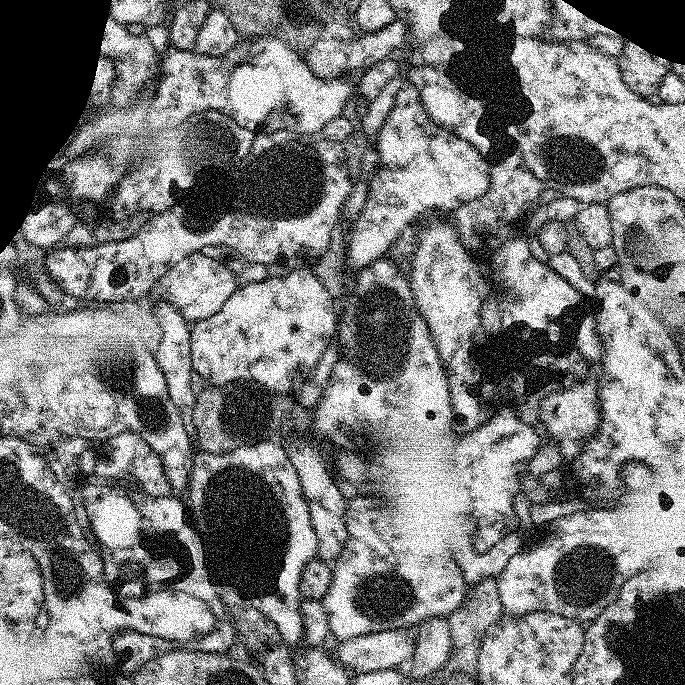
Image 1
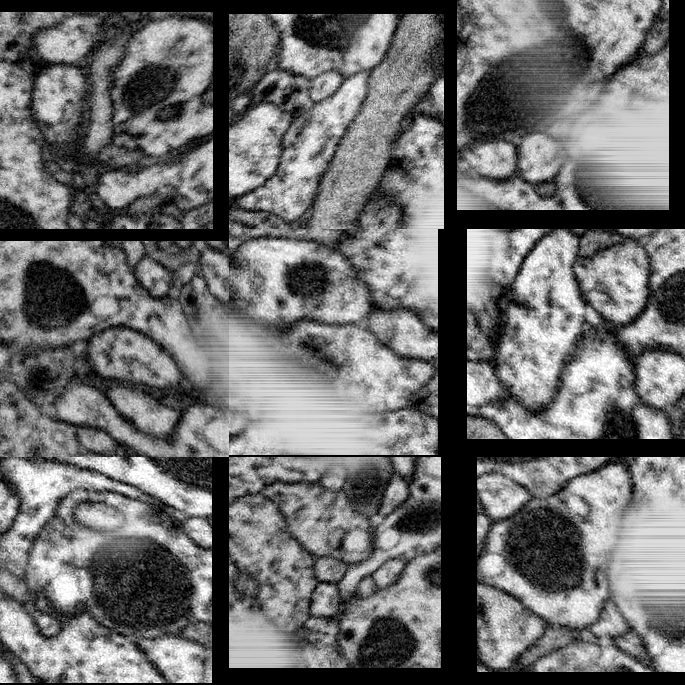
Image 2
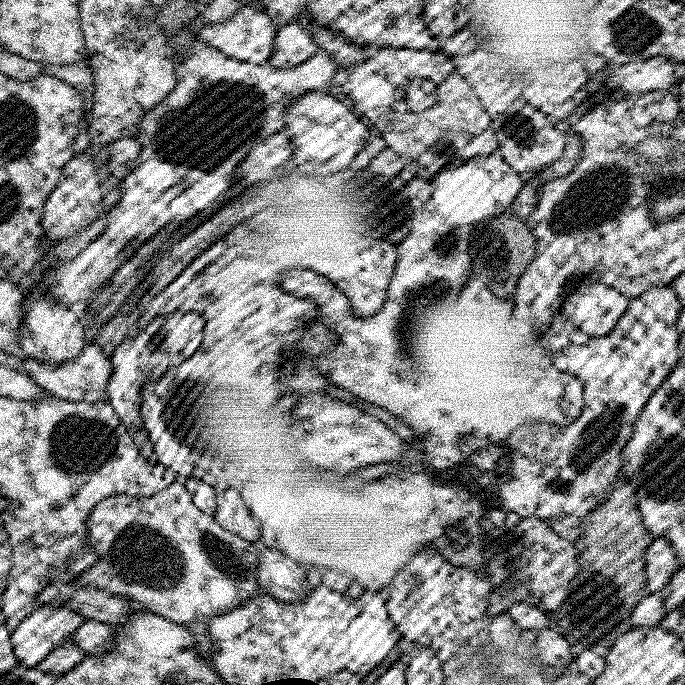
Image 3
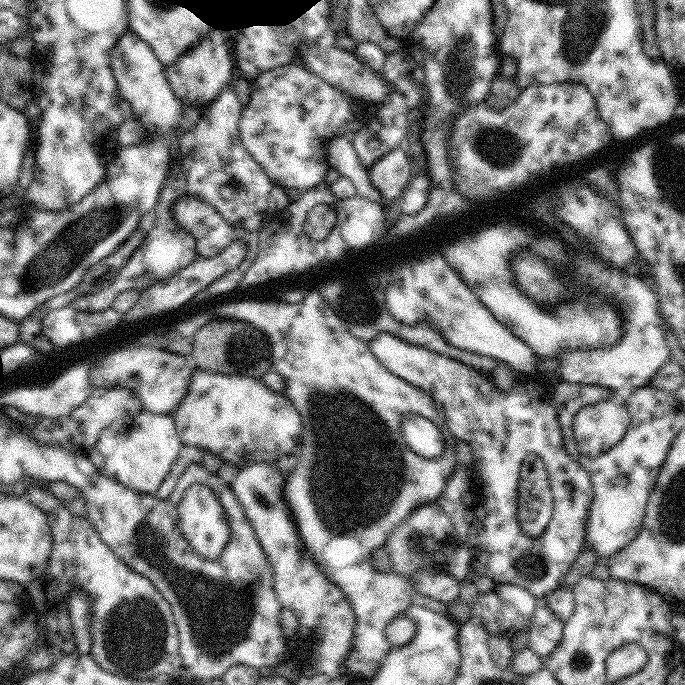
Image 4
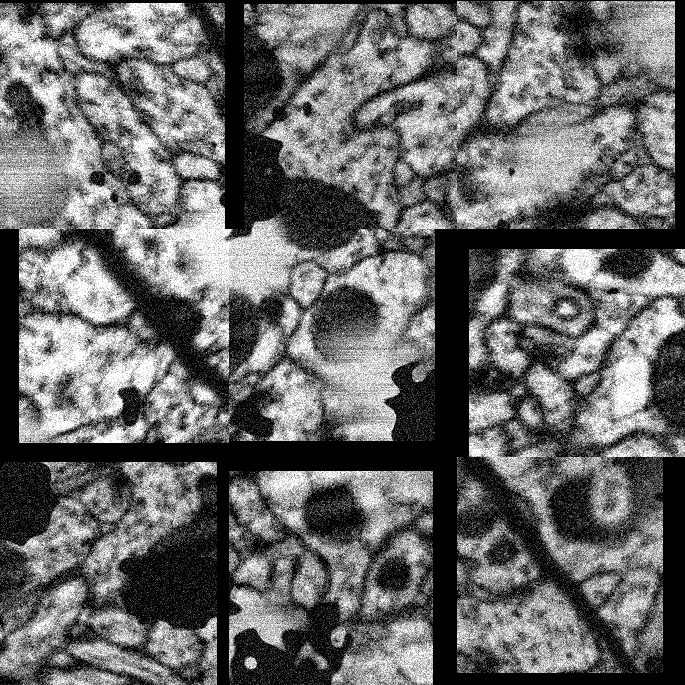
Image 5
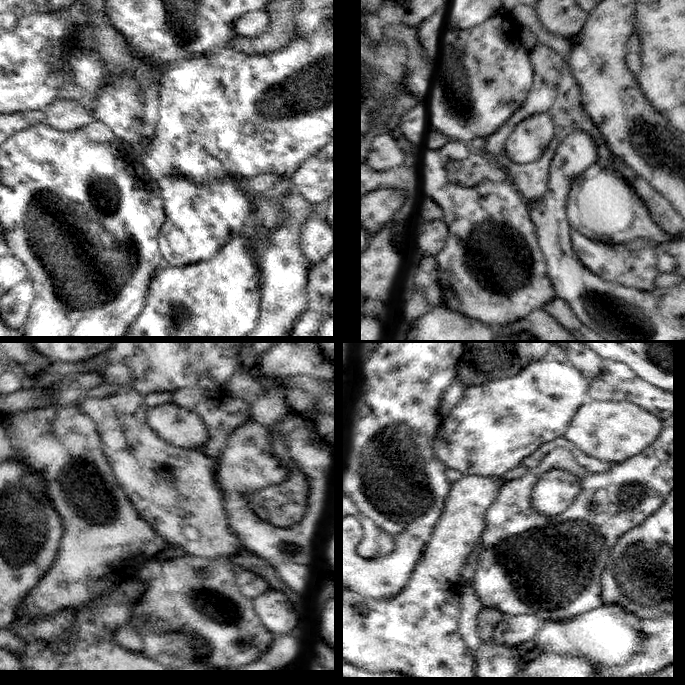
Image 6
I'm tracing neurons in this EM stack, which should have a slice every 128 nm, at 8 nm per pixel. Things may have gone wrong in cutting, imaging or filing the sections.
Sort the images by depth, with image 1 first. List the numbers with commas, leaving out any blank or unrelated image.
1, 6, 4, 3, 5, 2

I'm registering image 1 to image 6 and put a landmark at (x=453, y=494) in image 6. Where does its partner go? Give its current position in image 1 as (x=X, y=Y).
(x=339, y=282)

